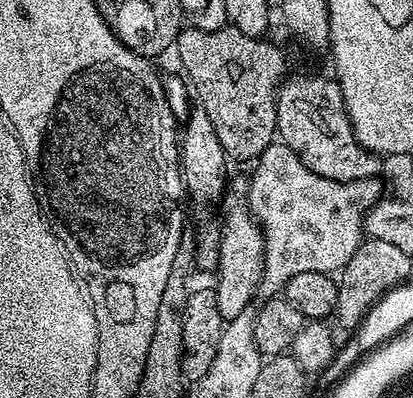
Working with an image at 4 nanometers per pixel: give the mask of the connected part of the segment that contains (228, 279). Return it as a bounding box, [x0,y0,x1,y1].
[213,198,263,321]

